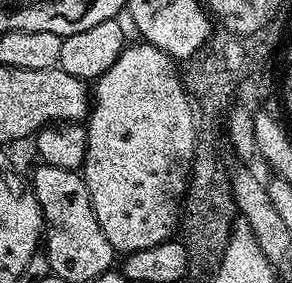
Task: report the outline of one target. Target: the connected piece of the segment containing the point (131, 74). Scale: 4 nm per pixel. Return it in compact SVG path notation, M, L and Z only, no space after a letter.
M132 43L120 52L101 77L96 78L90 93L86 118L88 142L82 176L90 191L98 227L102 227L102 235L110 239L113 250L120 255L146 251L146 247L158 247L158 243L173 240L180 224L181 202L188 189L188 175L192 171L198 138L193 102L186 85L176 74L176 65L173 57L154 45Z

